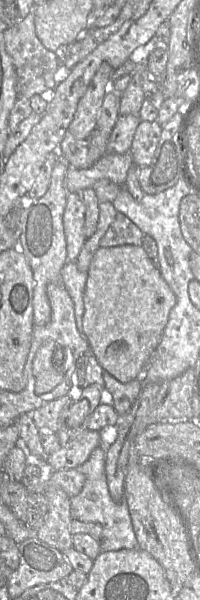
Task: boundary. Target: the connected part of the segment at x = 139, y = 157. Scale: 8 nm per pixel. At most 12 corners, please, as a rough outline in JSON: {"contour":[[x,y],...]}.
{"contour":[[140,122],[129,151],[139,167],[151,164],[162,126]]}

